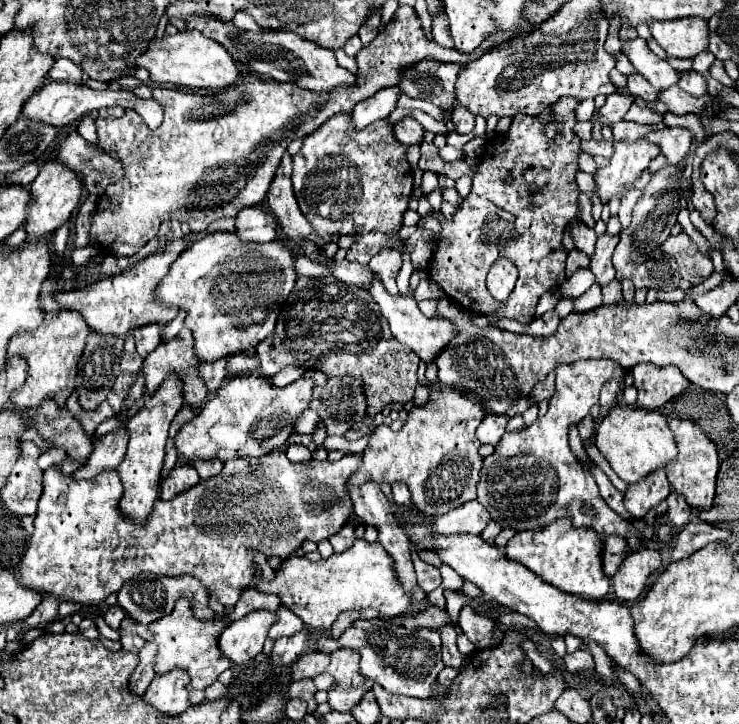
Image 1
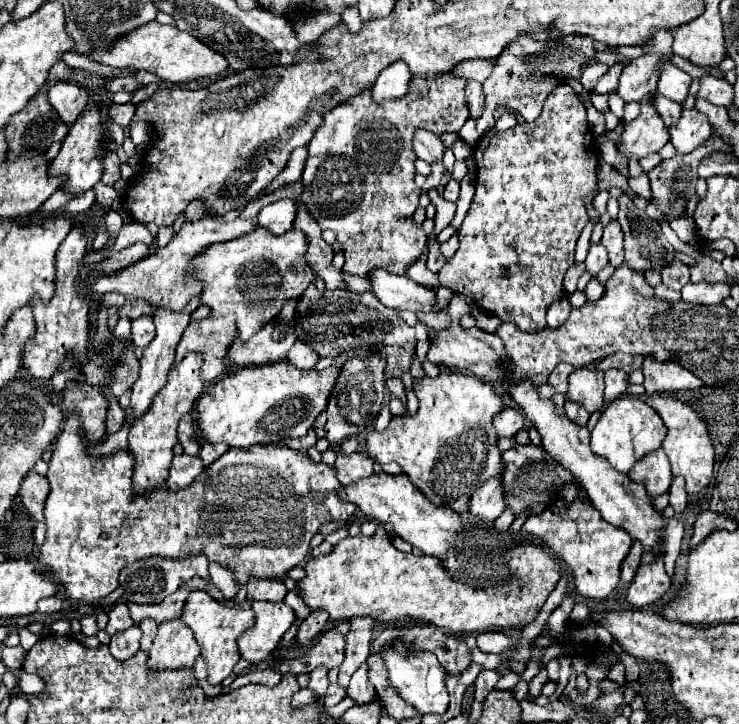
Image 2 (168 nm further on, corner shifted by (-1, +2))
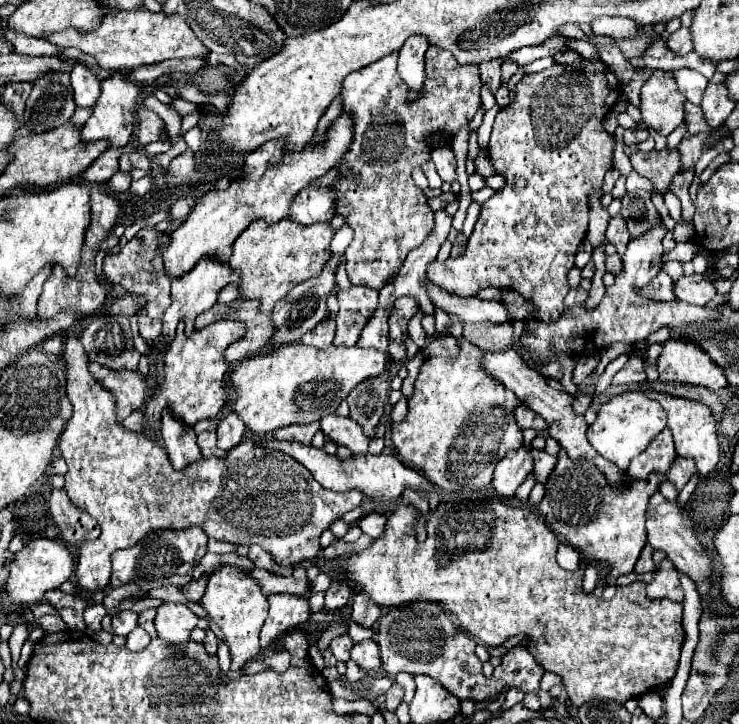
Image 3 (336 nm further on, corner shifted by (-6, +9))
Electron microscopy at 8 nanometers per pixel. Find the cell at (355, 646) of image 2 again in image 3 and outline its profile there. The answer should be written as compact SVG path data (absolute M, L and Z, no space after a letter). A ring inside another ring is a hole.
M358 592L352 596L352 620L358 622L360 626L364 628L374 628L380 614L382 614L382 608L364 592Z

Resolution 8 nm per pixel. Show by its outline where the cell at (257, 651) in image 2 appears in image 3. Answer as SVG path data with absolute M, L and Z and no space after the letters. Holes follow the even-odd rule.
M272 594L268 596L270 612L260 630L260 644L266 648L278 634L304 624L310 618L308 598L300 598L294 594Z

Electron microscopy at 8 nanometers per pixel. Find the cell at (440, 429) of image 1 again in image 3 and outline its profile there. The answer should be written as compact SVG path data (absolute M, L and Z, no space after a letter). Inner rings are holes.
M464 338L458 340L458 346L460 352L454 360L424 360L414 382L414 392L408 398L406 420L392 422L392 442L398 454L444 492L486 488L492 482L496 462L524 442L514 418L520 398L484 370L478 346Z

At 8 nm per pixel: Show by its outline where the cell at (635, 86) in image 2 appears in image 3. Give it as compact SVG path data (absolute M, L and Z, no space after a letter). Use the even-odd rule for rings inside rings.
M680 28L676 30L670 40L666 42L670 50L678 52L678 54L686 54L686 52L692 52L694 46L692 46L692 36L690 36L690 28Z

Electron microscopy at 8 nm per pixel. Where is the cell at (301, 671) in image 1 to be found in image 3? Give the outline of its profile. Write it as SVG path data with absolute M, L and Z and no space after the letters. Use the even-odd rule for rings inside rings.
M342 634L342 636L338 636L338 638L332 640L330 650L332 650L332 654L336 656L336 660L346 662L346 660L350 660L350 650L352 650L352 646L354 646L352 638L350 638L348 634Z

